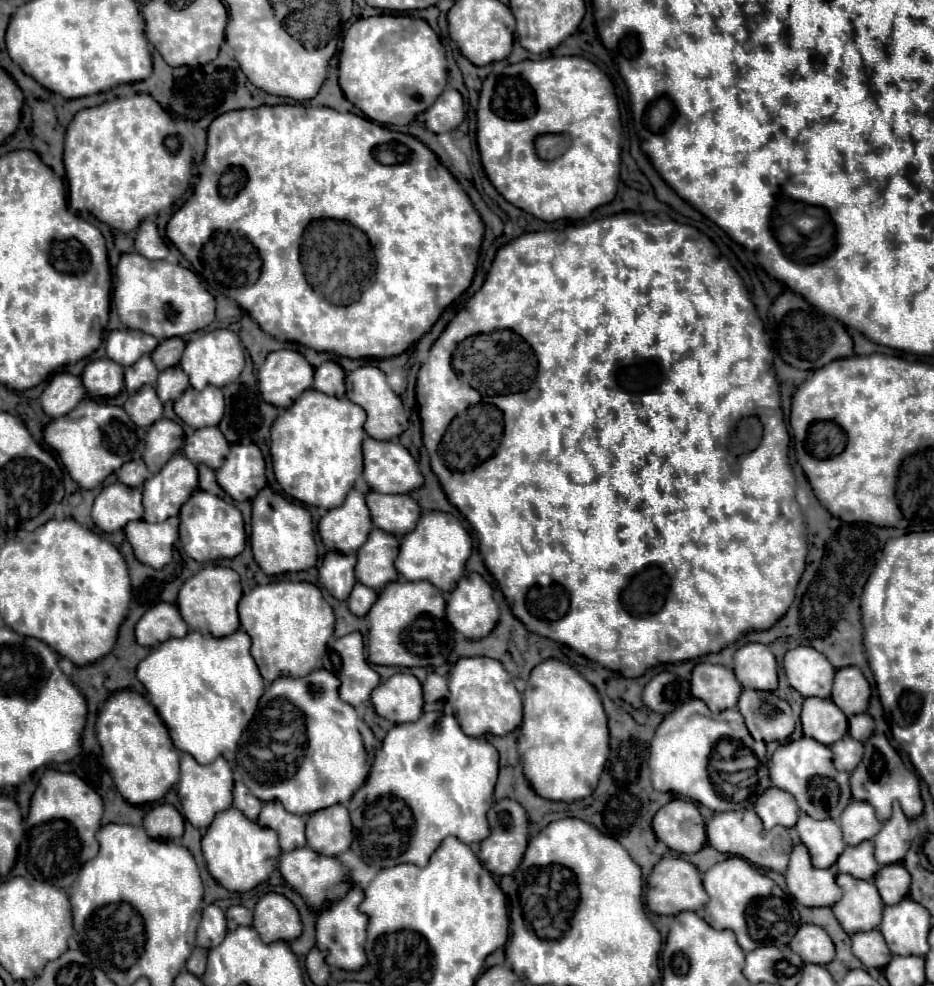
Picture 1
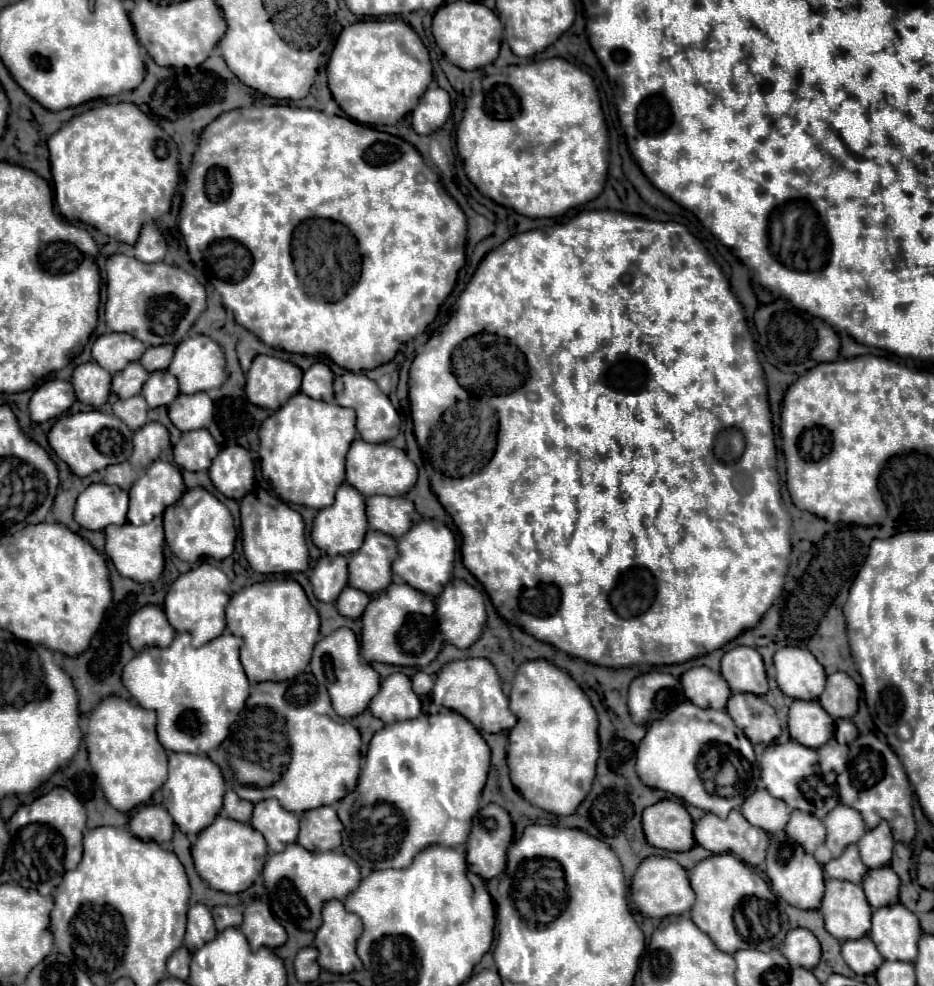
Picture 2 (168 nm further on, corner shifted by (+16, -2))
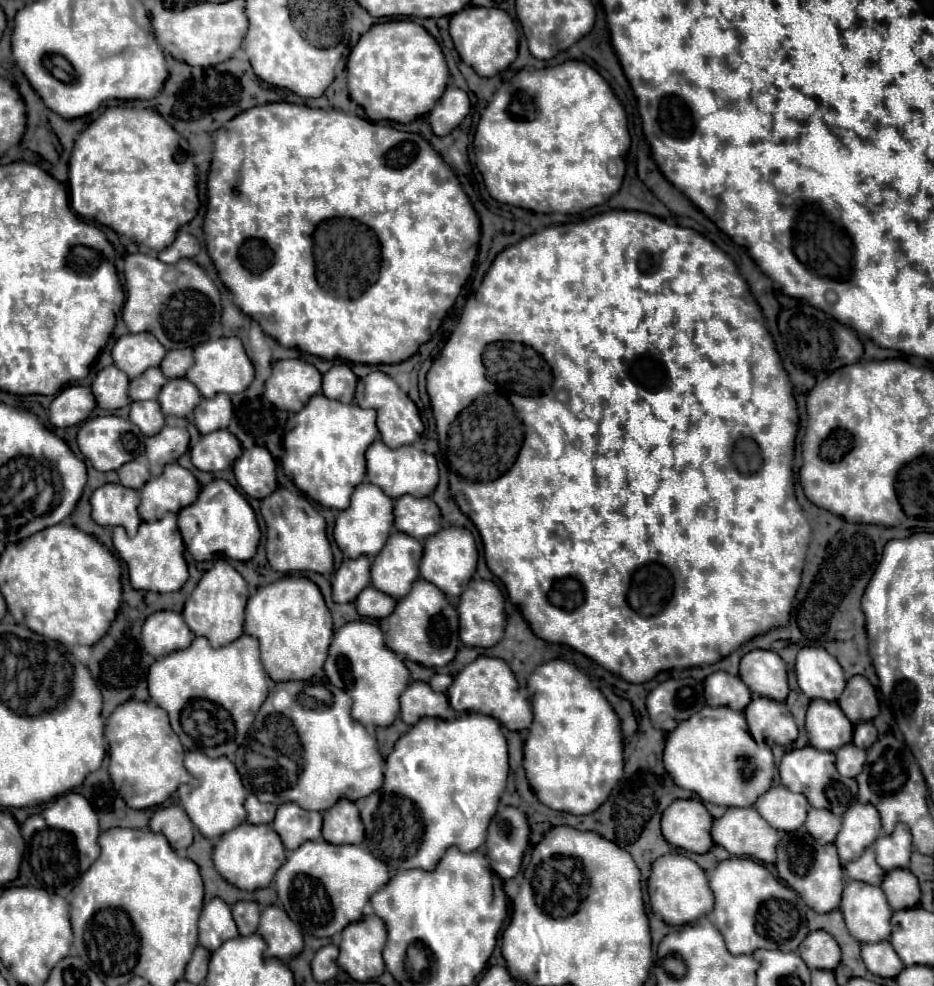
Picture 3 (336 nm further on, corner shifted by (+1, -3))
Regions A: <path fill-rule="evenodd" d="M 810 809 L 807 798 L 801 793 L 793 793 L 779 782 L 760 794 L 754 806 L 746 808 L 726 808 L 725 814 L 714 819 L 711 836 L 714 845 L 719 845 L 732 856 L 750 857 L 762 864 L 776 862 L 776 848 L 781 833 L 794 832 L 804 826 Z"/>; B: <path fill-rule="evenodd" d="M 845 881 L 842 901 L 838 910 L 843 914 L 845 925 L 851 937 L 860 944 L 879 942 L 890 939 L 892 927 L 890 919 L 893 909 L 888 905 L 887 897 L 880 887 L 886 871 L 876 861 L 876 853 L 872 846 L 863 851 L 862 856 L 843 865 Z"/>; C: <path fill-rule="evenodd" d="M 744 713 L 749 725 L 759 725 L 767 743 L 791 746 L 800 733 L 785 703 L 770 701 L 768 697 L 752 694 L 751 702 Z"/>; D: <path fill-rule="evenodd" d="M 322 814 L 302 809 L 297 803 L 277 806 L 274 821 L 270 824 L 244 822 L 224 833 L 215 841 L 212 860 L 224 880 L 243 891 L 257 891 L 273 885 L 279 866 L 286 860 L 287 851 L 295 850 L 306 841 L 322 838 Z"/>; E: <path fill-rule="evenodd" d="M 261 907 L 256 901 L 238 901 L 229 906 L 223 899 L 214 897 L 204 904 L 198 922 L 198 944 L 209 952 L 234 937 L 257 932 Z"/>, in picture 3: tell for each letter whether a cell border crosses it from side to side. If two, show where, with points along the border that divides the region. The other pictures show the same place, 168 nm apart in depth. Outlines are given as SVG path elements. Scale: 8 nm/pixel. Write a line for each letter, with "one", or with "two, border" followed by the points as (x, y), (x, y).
A: two, border (754, 806), (754, 809), (780, 833)
B: two, border (847, 880), (861, 880), (879, 886)
C: one
D: two, border (270, 824), (278, 837), (287, 850)
E: two, border (231, 906), (231, 916), (240, 935)

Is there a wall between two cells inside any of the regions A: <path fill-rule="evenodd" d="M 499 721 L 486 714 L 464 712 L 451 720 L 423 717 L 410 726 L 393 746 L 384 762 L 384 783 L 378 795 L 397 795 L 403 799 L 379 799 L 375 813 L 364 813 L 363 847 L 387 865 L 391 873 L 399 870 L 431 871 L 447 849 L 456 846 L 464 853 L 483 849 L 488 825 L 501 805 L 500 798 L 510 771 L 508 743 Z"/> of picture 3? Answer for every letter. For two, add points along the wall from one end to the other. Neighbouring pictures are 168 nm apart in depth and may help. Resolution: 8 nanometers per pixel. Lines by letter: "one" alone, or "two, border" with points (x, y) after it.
A: one

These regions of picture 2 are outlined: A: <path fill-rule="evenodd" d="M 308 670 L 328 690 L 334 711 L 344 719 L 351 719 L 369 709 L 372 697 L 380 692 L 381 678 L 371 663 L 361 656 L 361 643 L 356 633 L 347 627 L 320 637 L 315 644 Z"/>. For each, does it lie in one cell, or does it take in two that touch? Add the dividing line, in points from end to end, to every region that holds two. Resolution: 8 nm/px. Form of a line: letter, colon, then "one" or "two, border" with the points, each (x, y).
A: one

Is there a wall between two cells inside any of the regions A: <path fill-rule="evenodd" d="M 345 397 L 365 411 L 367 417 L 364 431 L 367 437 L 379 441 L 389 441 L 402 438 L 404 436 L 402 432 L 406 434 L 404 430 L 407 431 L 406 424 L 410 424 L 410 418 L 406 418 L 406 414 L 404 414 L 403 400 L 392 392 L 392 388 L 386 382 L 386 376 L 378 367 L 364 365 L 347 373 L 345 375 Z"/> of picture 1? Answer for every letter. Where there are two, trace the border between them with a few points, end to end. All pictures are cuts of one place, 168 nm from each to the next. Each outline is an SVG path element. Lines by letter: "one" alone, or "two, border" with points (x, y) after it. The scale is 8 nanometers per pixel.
A: one

